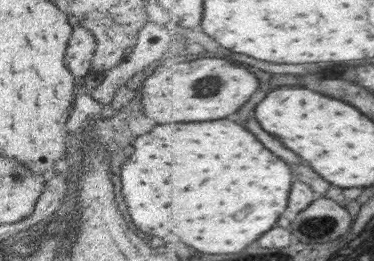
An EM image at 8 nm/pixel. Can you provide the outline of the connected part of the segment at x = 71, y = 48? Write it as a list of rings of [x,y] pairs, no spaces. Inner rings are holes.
[[[80,25],[71,30],[64,51],[64,64],[75,79],[89,74],[89,64],[93,57],[96,42],[92,34]]]

